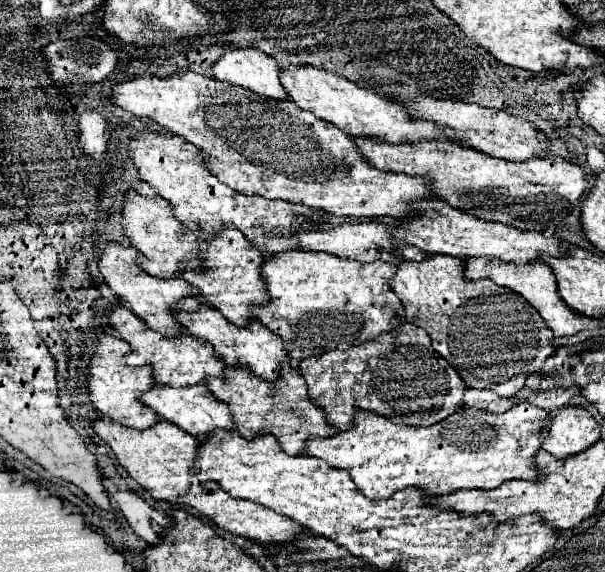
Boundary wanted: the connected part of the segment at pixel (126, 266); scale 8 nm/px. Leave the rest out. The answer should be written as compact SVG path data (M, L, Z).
M108 243L98 259L98 269L102 273L104 283L120 297L120 301L124 305L128 305L128 309L132 309L132 313L136 313L136 317L140 317L150 329L156 329L160 333L168 333L168 337L176 337L176 333L182 333L182 325L176 321L176 317L168 311L170 303L176 303L184 297L196 297L200 301L204 301L204 297L200 297L196 293L196 289L192 289L192 285L188 285L182 277L176 279L156 279L152 275L148 275L144 269L140 269L140 265L136 265L136 249L132 247L124 247L120 243Z

